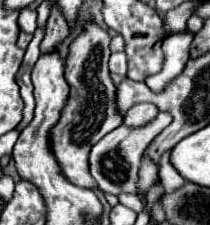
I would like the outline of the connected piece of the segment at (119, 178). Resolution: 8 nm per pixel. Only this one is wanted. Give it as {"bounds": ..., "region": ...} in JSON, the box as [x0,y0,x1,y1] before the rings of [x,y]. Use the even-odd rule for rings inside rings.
{"bounds":[91,114,171,196],"region":[[[157,114],[145,126],[129,128],[129,126],[121,124],[111,134],[103,136],[101,142],[97,142],[95,148],[91,148],[91,172],[93,172],[93,178],[97,180],[101,192],[109,192],[115,196],[119,196],[121,192],[137,192],[135,182],[139,180],[141,156],[143,156],[145,148],[151,144],[151,140],[169,124],[171,124],[169,114]]]}

